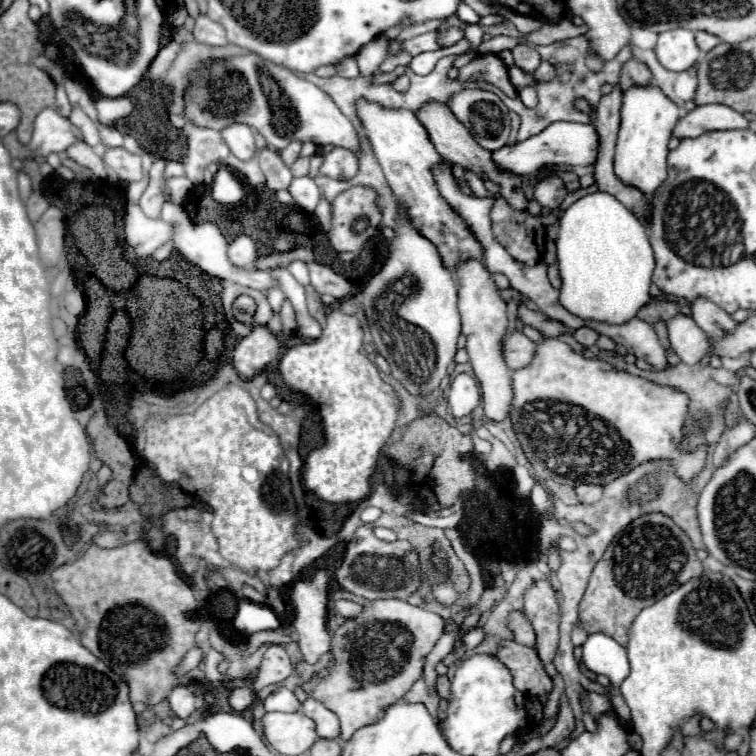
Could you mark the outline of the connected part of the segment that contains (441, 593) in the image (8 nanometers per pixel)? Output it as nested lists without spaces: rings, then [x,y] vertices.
[[[438,583],[432,591],[432,597],[436,601],[440,601],[442,605],[452,605],[456,601],[456,591],[454,591],[454,585],[452,583]]]

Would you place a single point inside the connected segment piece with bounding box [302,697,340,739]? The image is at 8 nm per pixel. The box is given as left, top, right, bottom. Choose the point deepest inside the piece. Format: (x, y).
(327, 726)

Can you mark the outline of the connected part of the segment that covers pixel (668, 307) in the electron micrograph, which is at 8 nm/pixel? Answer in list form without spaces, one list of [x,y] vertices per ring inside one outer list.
[[[658,297],[658,299],[652,299],[648,305],[644,305],[638,311],[638,317],[644,319],[646,323],[654,323],[656,319],[668,321],[676,313],[680,313],[680,307],[676,305],[676,301],[664,301],[664,297]]]

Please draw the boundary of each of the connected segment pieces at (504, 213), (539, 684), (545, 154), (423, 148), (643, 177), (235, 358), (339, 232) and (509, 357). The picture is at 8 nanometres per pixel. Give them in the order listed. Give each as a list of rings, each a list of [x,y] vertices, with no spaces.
[[[502,197],[492,207],[492,231],[498,243],[520,263],[536,265],[544,255],[544,225],[528,211],[512,209]]]
[[[506,639],[498,645],[498,659],[510,669],[514,685],[522,693],[540,695],[552,691],[552,679],[544,671],[536,649]]]
[[[558,121],[558,123],[552,123],[550,127],[546,127],[542,133],[538,133],[522,143],[506,145],[506,147],[494,151],[492,155],[494,155],[494,163],[498,163],[498,167],[502,167],[502,171],[514,171],[514,175],[532,175],[532,173],[540,171],[542,167],[552,167],[552,165],[566,165],[566,167],[592,165],[598,155],[598,133],[590,123],[584,125],[584,123]]]
[[[358,99],[354,105],[362,131],[372,145],[374,157],[378,159],[396,201],[408,207],[412,225],[438,247],[444,265],[456,267],[460,261],[466,259],[482,261],[482,245],[476,241],[468,225],[450,209],[450,205],[438,193],[438,187],[432,177],[432,167],[442,159],[430,143],[426,129],[416,119],[416,115],[406,109],[388,109],[366,99]]]
[[[656,85],[630,87],[622,91],[620,131],[614,157],[614,173],[628,185],[636,185],[650,203],[650,195],[666,181],[666,155],[672,129],[680,119],[680,107],[672,103]]]
[[[254,325],[250,335],[240,339],[232,352],[232,364],[240,377],[250,379],[264,369],[264,363],[278,359],[280,343],[268,327]]]
[[[350,187],[340,193],[334,201],[334,217],[332,229],[328,233],[330,245],[334,251],[362,251],[364,243],[378,231],[380,225],[380,209],[376,205],[376,193],[368,187]]]
[[[514,329],[506,333],[506,339],[502,339],[502,351],[504,351],[506,365],[514,371],[530,363],[534,355],[534,343],[524,333]]]

